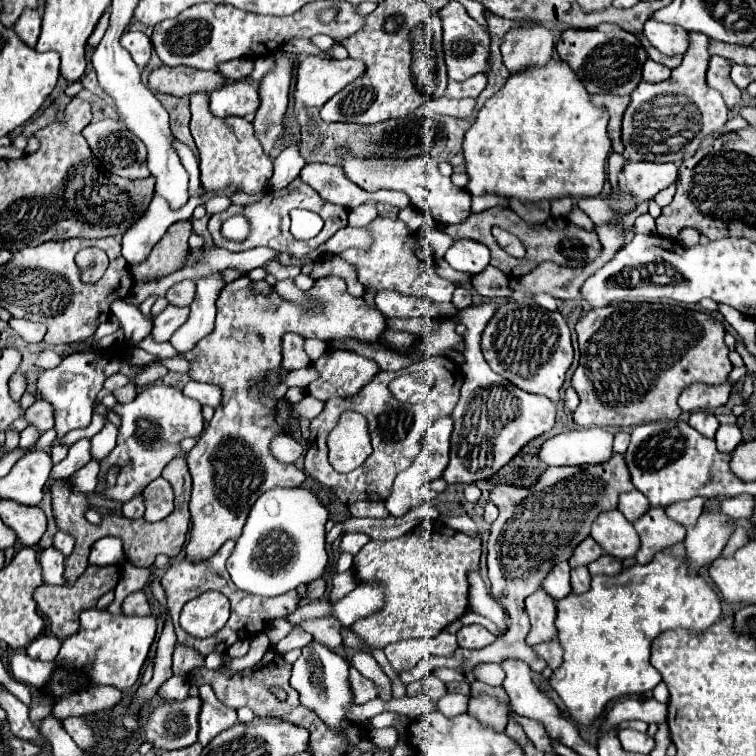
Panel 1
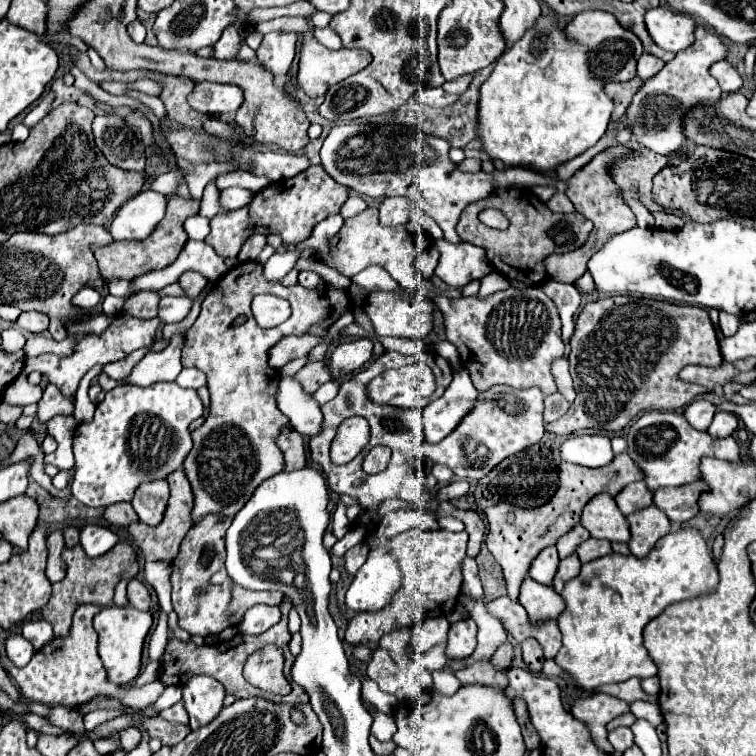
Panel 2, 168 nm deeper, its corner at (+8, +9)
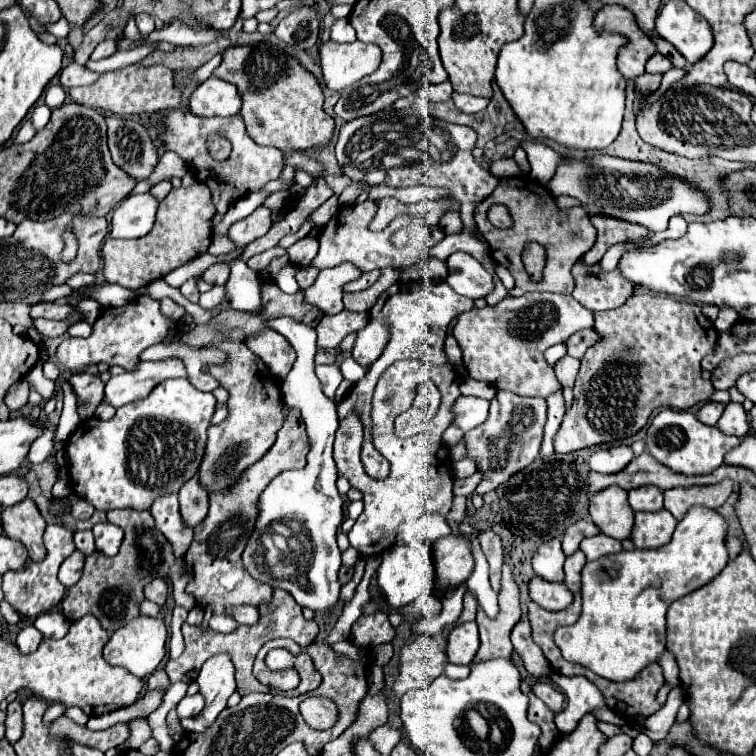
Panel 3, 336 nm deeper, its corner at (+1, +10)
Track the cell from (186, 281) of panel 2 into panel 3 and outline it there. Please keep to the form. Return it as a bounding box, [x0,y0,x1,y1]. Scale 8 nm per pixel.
[201,262,229,284]

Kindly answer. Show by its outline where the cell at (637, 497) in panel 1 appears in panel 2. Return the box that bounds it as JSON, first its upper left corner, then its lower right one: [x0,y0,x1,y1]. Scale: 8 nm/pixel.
[614,481,652,515]

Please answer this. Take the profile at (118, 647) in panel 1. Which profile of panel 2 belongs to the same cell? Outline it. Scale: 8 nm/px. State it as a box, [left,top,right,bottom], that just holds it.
[94,605,152,685]

